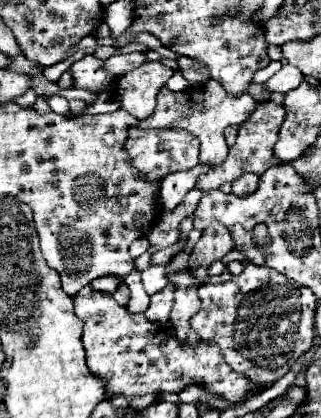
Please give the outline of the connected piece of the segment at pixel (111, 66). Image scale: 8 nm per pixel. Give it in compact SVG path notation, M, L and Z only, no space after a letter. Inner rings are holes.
M129 53L129 55L113 55L105 61L103 69L111 75L115 73L125 73L125 71L131 71L135 67L139 67L141 63L145 61L145 57L141 53Z

